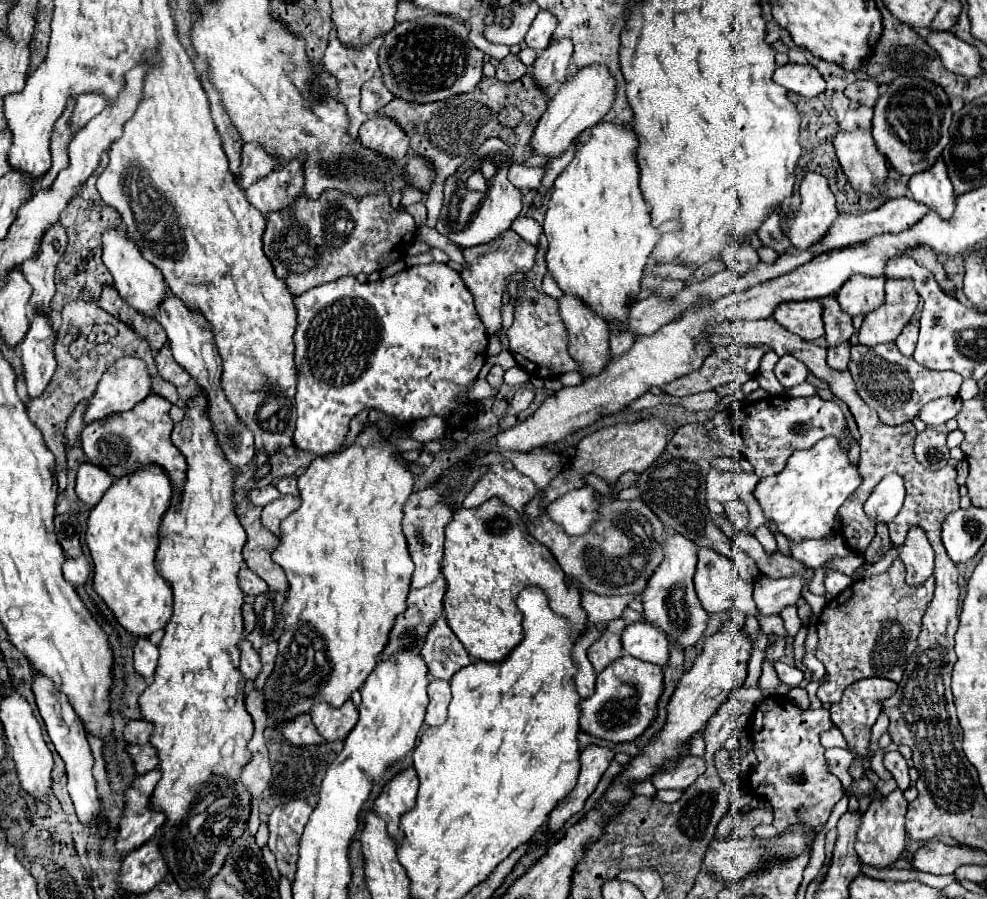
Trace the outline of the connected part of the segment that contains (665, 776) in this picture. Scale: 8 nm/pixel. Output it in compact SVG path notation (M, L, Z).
M686 756L680 762L674 762L672 770L664 770L652 778L652 784L658 790L672 788L672 790L686 790L702 772L704 772L704 758Z

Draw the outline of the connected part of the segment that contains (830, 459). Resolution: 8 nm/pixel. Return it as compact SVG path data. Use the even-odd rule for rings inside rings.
M828 436L816 442L810 450L796 450L780 474L756 484L754 496L764 508L764 516L772 518L786 538L822 538L834 528L838 508L850 498L860 482L858 466L850 462L848 452L840 446L838 438Z

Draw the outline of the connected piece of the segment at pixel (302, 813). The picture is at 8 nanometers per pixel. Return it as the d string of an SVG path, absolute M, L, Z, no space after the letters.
M294 798L282 806L276 806L268 818L268 846L276 856L280 874L290 880L296 874L296 850L310 814L312 806L304 798Z

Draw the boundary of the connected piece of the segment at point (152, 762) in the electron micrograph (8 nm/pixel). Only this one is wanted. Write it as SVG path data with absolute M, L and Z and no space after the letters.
M150 744L128 746L128 752L134 760L134 768L136 768L138 774L146 774L146 772L150 772L158 766L158 752Z

